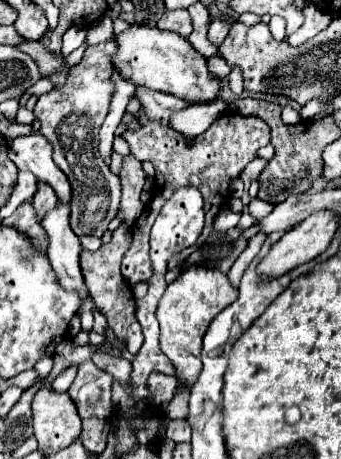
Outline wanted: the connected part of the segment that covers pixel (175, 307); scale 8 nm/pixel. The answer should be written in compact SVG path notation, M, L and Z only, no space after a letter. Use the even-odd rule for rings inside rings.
M196 265L184 269L172 283L168 283L156 309L156 317L160 323L160 349L174 363L176 377L182 381L182 385L190 387L198 379L202 367L200 343L204 331L208 329L210 319L216 317L220 309L228 307L228 303L232 303L236 295L238 289L230 285L224 273Z

